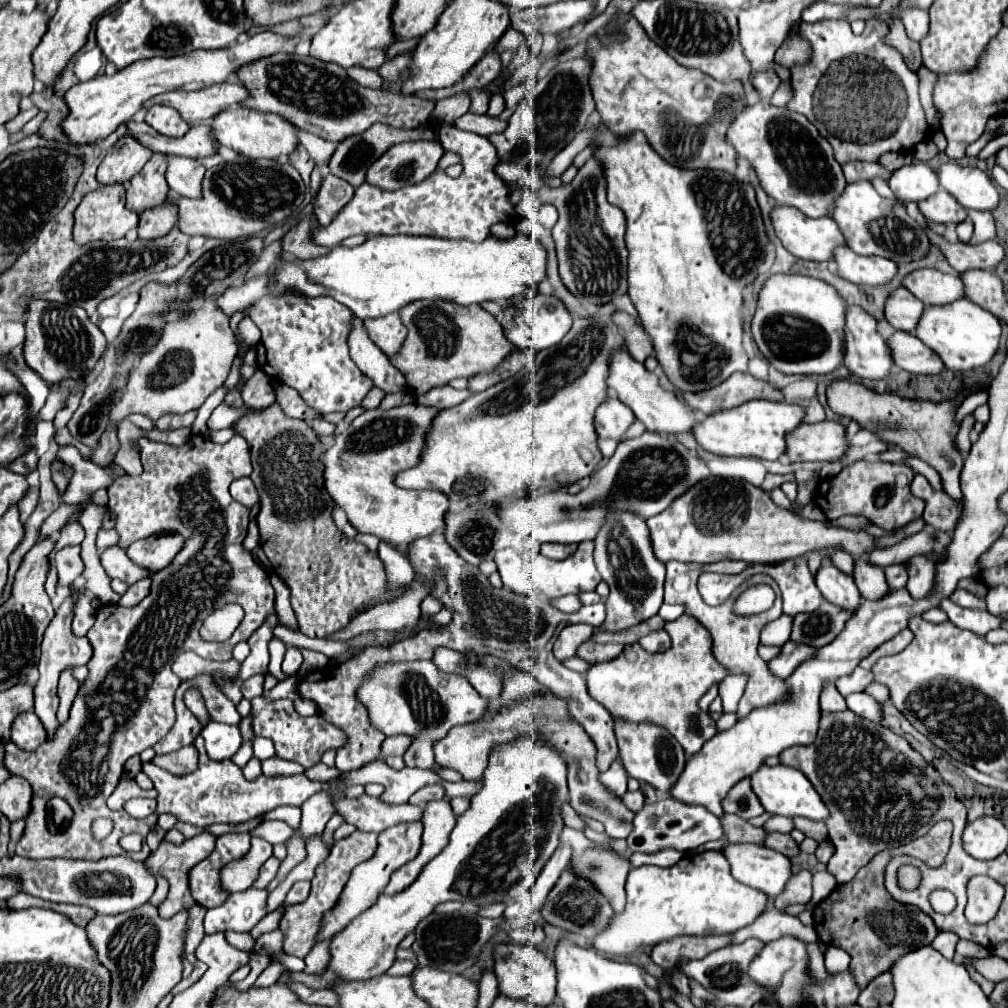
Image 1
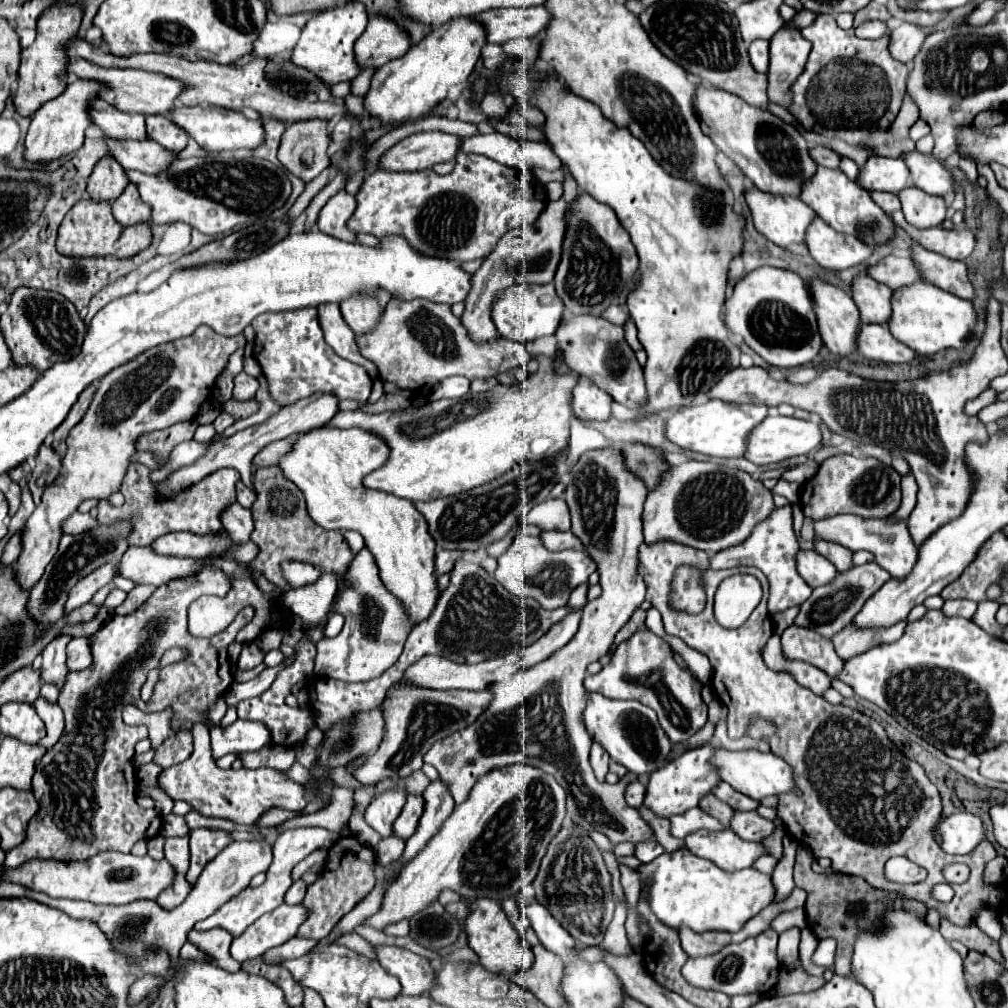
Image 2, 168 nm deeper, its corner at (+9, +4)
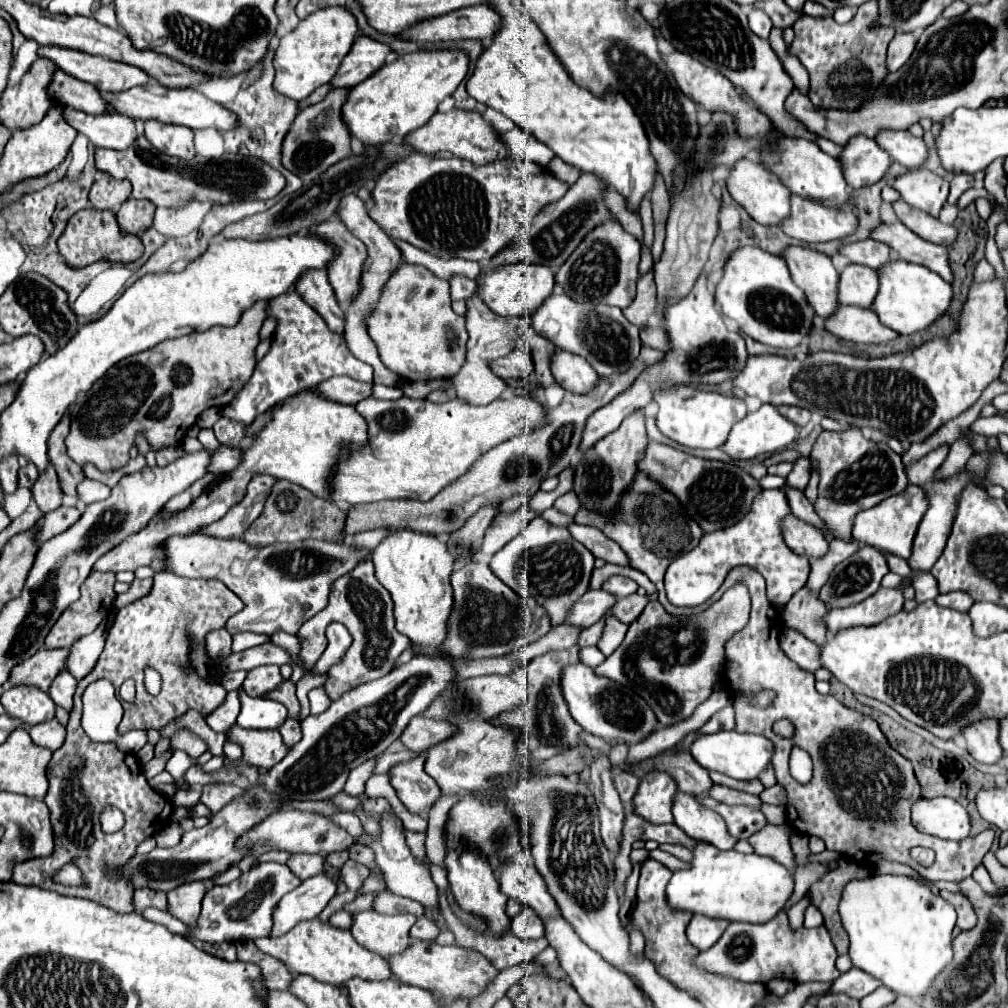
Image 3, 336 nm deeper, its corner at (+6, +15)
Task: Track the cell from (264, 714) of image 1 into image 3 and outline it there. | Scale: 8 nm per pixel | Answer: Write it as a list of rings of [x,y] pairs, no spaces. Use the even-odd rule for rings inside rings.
[[[259,666],[247,674],[243,688],[247,696],[263,698],[265,694],[273,692],[281,682],[283,682],[283,676],[279,672],[279,666]]]

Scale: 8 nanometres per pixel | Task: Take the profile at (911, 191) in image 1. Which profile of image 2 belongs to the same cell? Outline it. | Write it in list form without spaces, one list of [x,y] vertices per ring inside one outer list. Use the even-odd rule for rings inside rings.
[[[872,155],[860,167],[858,185],[866,189],[868,193],[872,191],[898,193],[900,189],[910,185],[910,173],[902,159],[888,159],[888,157]]]

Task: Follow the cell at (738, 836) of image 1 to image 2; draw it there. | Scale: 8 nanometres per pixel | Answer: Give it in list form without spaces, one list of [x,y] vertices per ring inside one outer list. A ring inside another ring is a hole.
[[[708,795],[706,799],[702,799],[702,803],[698,805],[702,811],[706,811],[708,815],[712,815],[712,817],[716,817],[720,823],[724,823],[726,827],[730,825],[730,819],[732,819],[732,809],[726,805],[726,803],[722,803],[720,799],[716,799],[714,795]]]

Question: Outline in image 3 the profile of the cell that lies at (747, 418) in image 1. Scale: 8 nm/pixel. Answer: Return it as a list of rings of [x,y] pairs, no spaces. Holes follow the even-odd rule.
[[[673,388],[673,392],[657,392],[659,412],[657,428],[671,440],[689,448],[721,448],[729,430],[747,414],[745,400],[737,396],[723,396],[719,392],[703,392],[691,388]]]

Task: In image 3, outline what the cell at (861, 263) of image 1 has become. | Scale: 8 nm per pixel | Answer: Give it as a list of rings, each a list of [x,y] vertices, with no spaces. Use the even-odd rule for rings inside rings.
[[[793,196],[791,216],[785,224],[781,224],[787,236],[807,244],[847,238],[857,232],[857,226],[859,222],[851,208],[845,208],[845,212],[833,212],[833,208],[809,204],[809,200],[801,200],[799,196]]]

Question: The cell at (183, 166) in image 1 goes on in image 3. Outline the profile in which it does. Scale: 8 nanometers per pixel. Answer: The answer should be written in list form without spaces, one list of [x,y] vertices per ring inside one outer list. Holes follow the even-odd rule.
[[[65,108],[65,118],[79,134],[85,134],[89,142],[97,148],[127,150],[137,142],[139,136],[135,130],[135,122],[123,114],[91,116],[73,108]]]

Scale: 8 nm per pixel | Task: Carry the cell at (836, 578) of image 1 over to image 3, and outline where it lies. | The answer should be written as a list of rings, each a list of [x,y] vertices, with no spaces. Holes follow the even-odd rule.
[[[793,514],[783,520],[783,538],[793,552],[809,560],[823,558],[829,550],[829,542],[825,540],[825,536],[821,536],[821,532],[817,532],[817,528],[813,528],[811,524],[797,520]]]

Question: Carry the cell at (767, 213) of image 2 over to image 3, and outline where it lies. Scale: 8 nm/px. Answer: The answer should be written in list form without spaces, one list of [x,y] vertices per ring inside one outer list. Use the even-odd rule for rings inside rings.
[[[749,158],[735,162],[735,166],[729,174],[729,180],[727,180],[727,188],[729,188],[731,196],[735,198],[735,202],[739,202],[747,210],[747,214],[759,224],[779,226],[791,214],[791,190],[759,162],[753,162]]]

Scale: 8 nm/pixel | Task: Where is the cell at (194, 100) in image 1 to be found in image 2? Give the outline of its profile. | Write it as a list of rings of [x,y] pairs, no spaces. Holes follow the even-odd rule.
[[[84,59],[70,61],[66,65],[66,73],[74,73],[78,79],[102,83],[102,87],[106,87],[106,91],[102,91],[100,97],[106,103],[118,107],[120,111],[142,113],[142,115],[168,113],[174,107],[174,101],[176,101],[178,93],[184,89],[182,81],[170,79],[162,73],[150,73],[150,71],[138,71],[138,69],[106,69],[106,67],[98,67],[94,63],[88,63]]]

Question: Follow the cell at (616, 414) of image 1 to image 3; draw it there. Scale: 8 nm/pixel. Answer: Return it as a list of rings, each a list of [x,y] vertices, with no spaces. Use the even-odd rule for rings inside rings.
[[[557,352],[551,358],[551,372],[555,380],[573,394],[589,394],[599,380],[597,372],[585,358],[569,352]]]

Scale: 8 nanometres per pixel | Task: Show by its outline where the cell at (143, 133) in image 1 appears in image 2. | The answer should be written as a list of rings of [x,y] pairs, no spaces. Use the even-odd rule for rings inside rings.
[[[94,99],[94,103],[90,103],[90,119],[108,139],[146,139],[142,115],[118,111],[102,99]]]

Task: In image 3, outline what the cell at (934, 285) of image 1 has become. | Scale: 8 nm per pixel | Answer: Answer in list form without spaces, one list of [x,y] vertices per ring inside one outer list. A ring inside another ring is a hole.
[[[873,238],[843,246],[839,254],[847,256],[853,264],[863,264],[873,270],[879,270],[891,262],[891,248],[879,240],[873,240]]]

